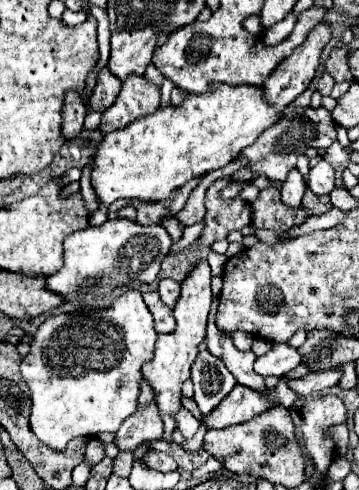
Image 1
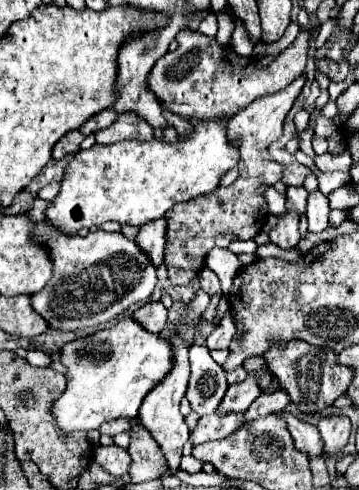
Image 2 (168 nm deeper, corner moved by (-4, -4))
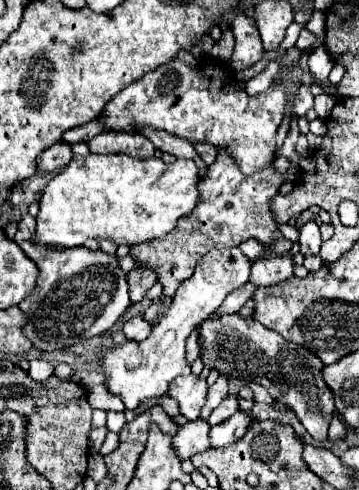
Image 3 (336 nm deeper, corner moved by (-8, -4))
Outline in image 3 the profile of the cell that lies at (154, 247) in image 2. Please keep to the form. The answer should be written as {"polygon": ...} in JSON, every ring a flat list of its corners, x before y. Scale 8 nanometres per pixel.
{"polygon":[[134,266,128,272,128,282,132,284,132,302,144,300,146,292,156,284,156,278,158,278,158,274,152,268]]}

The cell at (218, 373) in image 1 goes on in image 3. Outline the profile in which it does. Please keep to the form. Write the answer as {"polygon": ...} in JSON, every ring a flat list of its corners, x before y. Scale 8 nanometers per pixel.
{"polygon":[[190,374,190,376,180,376,174,380,170,388,170,398,174,398,180,404,180,412,188,420,198,420,202,406,208,396,208,382,200,374]]}

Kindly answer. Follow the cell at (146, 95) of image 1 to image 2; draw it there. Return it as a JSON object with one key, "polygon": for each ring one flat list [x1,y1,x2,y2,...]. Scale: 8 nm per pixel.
{"polygon":[[124,112,118,116,118,120,106,128,96,132,96,144,114,144,120,140,152,140,154,130,148,128,144,120,140,120,132,112]]}

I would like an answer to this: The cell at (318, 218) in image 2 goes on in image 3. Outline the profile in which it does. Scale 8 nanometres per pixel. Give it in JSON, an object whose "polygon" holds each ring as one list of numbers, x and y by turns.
{"polygon":[[308,220,302,230,300,230,300,252,304,256,308,254,318,254,320,244,322,244,322,236,320,236,320,226,314,220]]}

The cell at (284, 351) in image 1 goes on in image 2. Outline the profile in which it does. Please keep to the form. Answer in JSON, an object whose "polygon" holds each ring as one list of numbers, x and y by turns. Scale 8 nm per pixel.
{"polygon":[[246,378,242,384,228,386,228,392,226,392,226,396,220,402,220,408,216,412,220,412,220,414,244,412,258,396,260,396,258,380,256,378]]}

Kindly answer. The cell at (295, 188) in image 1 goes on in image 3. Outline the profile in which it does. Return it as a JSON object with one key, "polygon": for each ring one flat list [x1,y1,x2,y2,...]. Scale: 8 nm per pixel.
{"polygon":[[270,252,270,256,258,258,252,262,252,274,250,274,252,284,272,286,272,284,286,280,286,276,292,276,292,254,290,252,286,254]]}

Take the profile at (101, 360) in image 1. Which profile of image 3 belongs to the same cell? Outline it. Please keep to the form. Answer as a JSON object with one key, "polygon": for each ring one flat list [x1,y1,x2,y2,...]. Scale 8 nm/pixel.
{"polygon":[[238,248,226,250,210,250,200,258,192,278,188,278,168,310,160,316,160,324,154,326,152,334,144,342,126,340,124,344,110,344,98,350,92,360,92,368,106,376,106,390,118,396,128,410,136,410,142,400,164,396,168,386,182,374,190,374,190,366,186,362,186,338,202,320,208,318,212,310,216,310,228,292,242,288,250,276,250,260]]}

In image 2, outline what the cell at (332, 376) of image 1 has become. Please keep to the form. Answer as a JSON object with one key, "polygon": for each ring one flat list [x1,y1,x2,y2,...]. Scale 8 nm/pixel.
{"polygon":[[272,392,272,394,262,394,262,396,258,396,254,402,252,402,252,406,244,412,244,416,248,416,248,420,244,420,244,424,246,422,252,422,252,420,256,420,256,418,260,418,260,416,268,416,268,414,274,414,274,412,280,412,286,404,290,404,290,398,288,398,288,394,284,394,284,392]]}

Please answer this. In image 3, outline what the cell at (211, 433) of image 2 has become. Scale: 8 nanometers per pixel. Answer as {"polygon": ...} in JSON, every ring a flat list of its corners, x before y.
{"polygon":[[198,418,178,430,174,440,176,440,176,450,178,450,180,460,186,460,194,456,196,452,202,452,210,446,210,436,208,436,210,428,212,426,208,424,206,418]]}

